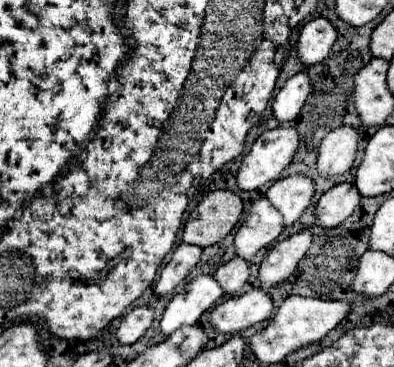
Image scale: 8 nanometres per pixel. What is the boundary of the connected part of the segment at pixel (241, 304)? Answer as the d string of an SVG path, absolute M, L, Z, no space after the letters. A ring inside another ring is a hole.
M248 290L240 296L220 302L210 312L210 326L220 334L240 334L242 330L272 316L272 298L262 290Z

